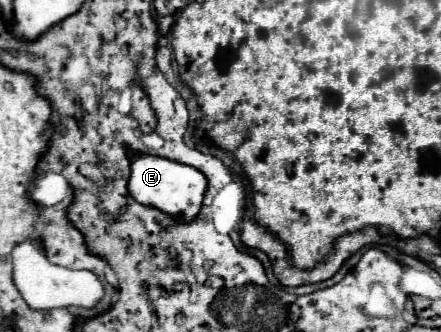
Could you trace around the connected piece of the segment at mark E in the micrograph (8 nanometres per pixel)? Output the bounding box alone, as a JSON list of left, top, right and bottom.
[129,153,207,221]

